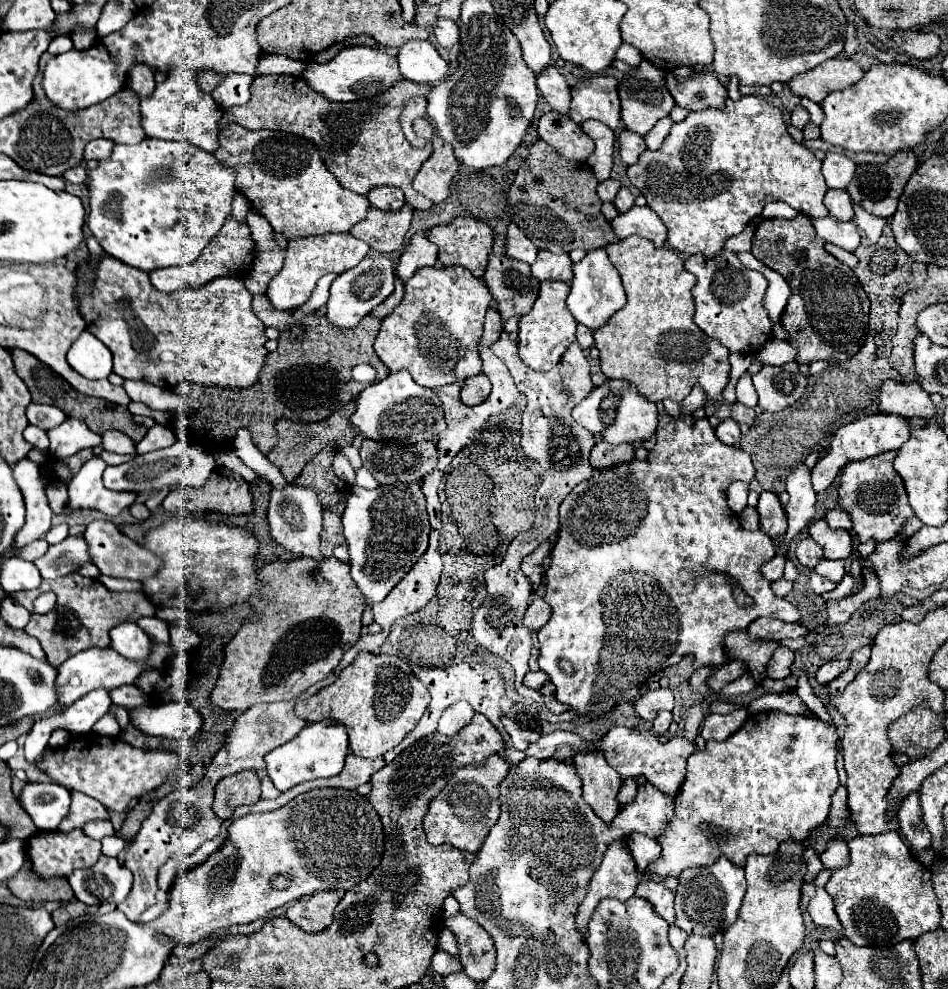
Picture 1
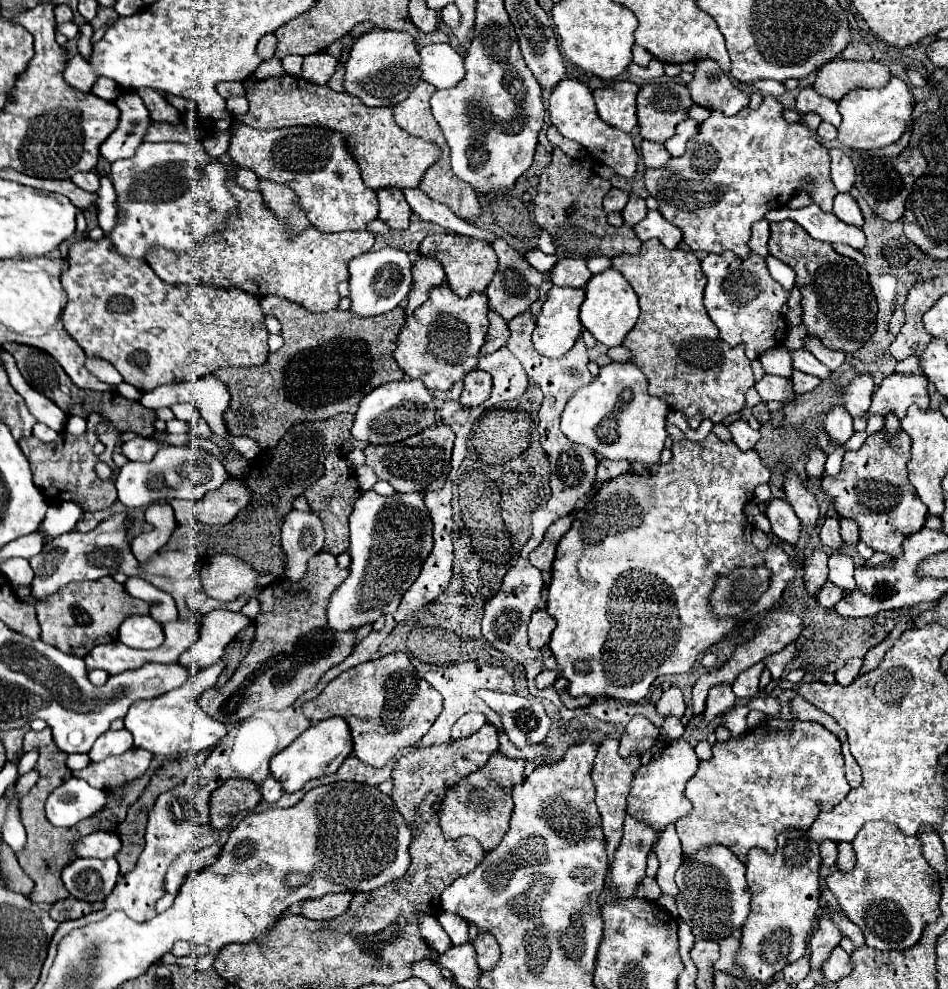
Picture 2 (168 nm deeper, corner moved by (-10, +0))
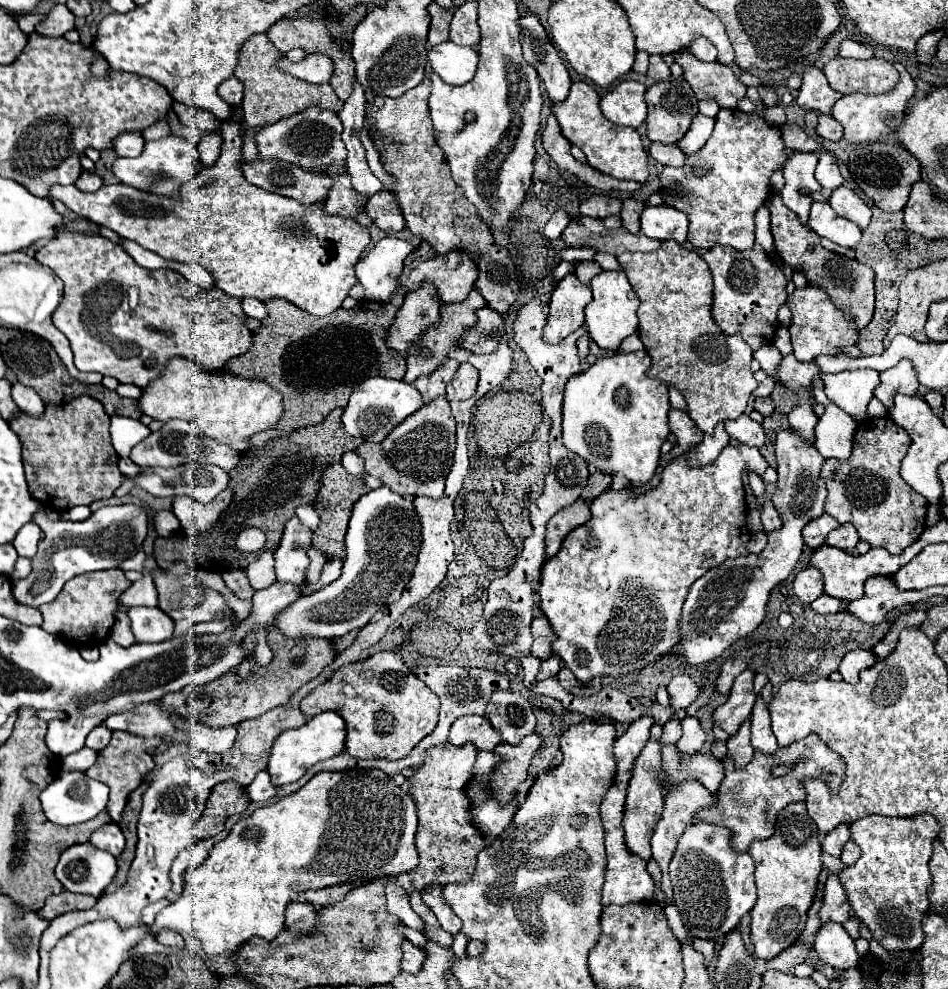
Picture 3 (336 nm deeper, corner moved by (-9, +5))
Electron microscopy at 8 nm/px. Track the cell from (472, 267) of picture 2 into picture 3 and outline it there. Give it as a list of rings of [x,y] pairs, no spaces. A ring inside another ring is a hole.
[[[421,244],[419,248],[415,248],[407,260],[405,260],[405,268],[399,276],[399,286],[397,286],[397,294],[407,294],[415,288],[421,288],[425,282],[431,282],[437,288],[437,298],[441,300],[441,304],[453,304],[453,302],[461,302],[467,298],[467,294],[473,290],[477,280],[477,268],[471,260],[469,254],[465,252],[449,252],[445,256],[437,256],[429,244]]]

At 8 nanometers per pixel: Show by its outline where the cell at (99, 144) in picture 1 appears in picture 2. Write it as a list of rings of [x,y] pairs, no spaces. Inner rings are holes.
[[[124,91],[116,99],[116,105],[122,113],[120,125],[100,147],[100,155],[110,163],[116,159],[132,157],[136,153],[136,147],[142,143],[142,137],[150,123],[148,109],[136,91]]]

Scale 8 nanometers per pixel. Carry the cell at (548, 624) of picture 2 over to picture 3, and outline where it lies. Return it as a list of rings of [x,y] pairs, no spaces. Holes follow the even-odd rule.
[[[545,616],[533,620],[531,634],[533,634],[531,654],[537,656],[539,660],[547,660],[551,656],[551,642],[555,640],[555,632],[551,630],[551,624],[547,622]]]

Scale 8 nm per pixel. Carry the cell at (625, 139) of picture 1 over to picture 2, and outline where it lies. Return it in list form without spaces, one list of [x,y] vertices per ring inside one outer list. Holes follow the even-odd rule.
[[[642,141],[640,155],[642,155],[642,161],[646,167],[662,167],[670,159],[670,153],[666,151],[666,147],[662,143],[654,143],[654,141]]]

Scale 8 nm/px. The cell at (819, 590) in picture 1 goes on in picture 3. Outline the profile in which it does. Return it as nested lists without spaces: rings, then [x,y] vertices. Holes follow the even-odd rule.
[[[823,594],[823,596],[819,596],[817,600],[811,602],[811,608],[815,612],[819,612],[819,614],[831,614],[831,612],[841,612],[843,610],[843,602],[835,600],[835,598],[827,596],[827,594]]]

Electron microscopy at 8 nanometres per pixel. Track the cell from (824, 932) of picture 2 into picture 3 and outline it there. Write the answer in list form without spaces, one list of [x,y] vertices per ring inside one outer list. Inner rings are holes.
[[[831,872],[823,890],[823,908],[819,910],[821,922],[839,922],[843,924],[851,916],[851,904],[847,900],[845,888],[841,884],[839,872]]]

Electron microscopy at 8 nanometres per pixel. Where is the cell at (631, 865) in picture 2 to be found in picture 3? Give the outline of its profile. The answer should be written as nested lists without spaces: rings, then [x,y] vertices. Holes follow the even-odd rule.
[[[649,740],[645,744],[645,748],[641,750],[639,758],[635,760],[633,766],[633,776],[629,780],[629,788],[627,788],[627,804],[625,804],[625,816],[623,816],[623,828],[625,828],[625,842],[627,848],[641,856],[643,860],[651,860],[651,836],[653,830],[657,826],[657,822],[661,820],[661,812],[663,812],[663,784],[661,784],[661,748],[663,744],[659,740]]]

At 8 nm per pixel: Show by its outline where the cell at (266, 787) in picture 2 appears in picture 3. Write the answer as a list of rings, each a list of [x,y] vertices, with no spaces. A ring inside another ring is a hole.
[[[259,772],[255,780],[247,786],[247,796],[253,802],[269,802],[275,796],[275,786],[269,780],[267,772]]]

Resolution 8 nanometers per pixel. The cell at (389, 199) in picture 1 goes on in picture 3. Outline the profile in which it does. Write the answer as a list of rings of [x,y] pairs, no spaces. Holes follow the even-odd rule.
[[[381,190],[377,196],[371,196],[365,204],[365,214],[383,230],[383,232],[399,232],[405,228],[403,216],[395,202],[395,196],[387,190]]]

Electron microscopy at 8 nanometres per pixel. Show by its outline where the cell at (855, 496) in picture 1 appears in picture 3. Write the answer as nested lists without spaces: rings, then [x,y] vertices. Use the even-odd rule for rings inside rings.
[[[889,416],[883,418],[865,418],[855,432],[855,444],[853,444],[853,452],[847,460],[835,460],[829,458],[823,464],[823,478],[829,490],[827,502],[825,502],[825,514],[833,516],[839,524],[853,524],[859,532],[859,538],[863,542],[869,542],[871,548],[885,548],[889,554],[901,554],[909,544],[913,544],[917,540],[917,536],[921,536],[921,532],[925,530],[925,512],[927,512],[927,500],[915,492],[901,476],[899,476],[899,468],[901,468],[901,460],[907,454],[907,448],[911,444],[909,434],[893,424],[893,420]]]

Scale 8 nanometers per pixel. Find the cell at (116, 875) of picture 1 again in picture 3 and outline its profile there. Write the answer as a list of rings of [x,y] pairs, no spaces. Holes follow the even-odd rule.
[[[73,844],[61,852],[55,868],[55,878],[65,890],[75,894],[89,894],[99,898],[111,884],[117,872],[117,860],[113,854],[93,848],[93,844]]]

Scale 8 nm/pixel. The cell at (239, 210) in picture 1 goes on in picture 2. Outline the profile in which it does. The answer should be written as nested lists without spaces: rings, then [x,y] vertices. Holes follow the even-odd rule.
[[[238,169],[236,171],[236,185],[240,185],[242,189],[246,187],[246,191],[260,191],[258,177],[250,169]]]

